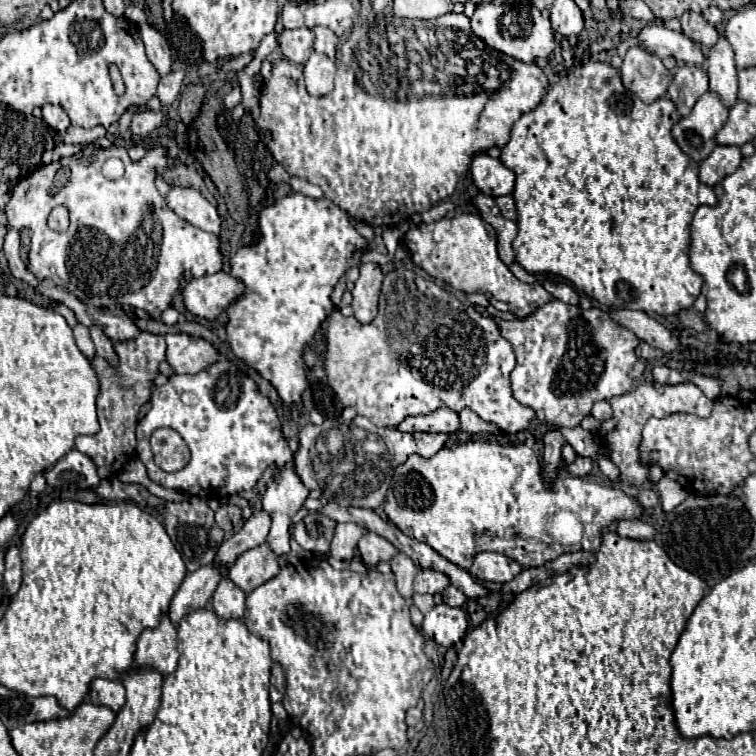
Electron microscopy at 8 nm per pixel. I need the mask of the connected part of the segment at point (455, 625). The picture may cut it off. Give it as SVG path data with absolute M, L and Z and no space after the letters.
M446 603L434 605L422 621L422 629L440 645L454 647L466 633L468 621L462 609L450 607Z

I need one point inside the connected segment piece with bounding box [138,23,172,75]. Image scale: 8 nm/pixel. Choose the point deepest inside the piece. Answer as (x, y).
(157, 49)

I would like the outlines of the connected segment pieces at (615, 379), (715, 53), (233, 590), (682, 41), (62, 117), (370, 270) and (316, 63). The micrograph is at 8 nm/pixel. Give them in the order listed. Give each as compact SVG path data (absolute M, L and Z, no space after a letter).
M552 299L526 319L500 321L500 333L516 353L516 369L510 375L514 397L534 409L548 427L576 427L594 401L632 389L628 373L636 363L634 349L640 341L628 329L614 325L600 307L582 309Z
M720 35L718 43L710 47L706 73L710 77L710 89L714 89L714 93L718 93L722 101L726 101L726 107L734 105L738 93L738 71L732 45L724 35Z
M222 579L212 595L212 607L222 619L240 619L246 611L246 593L230 579Z
M652 25L652 27L644 27L638 37L642 41L642 47L652 51L660 59L672 55L676 61L684 61L692 65L706 63L706 55L702 53L702 49L680 31L670 31L664 25Z
M44 105L42 107L42 117L58 133L66 133L66 129L70 127L70 117L60 105Z
M362 263L360 277L352 291L352 309L354 309L354 317L360 323L370 323L376 317L382 279L384 273L378 263Z
M312 51L310 59L304 65L304 77L306 77L306 89L314 97L322 97L332 91L334 87L334 61L328 59L324 53Z

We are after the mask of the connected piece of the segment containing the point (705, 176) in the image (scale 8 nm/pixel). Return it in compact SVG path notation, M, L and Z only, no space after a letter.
M718 145L708 155L708 159L704 159L700 163L700 181L704 185L714 187L718 181L722 181L730 173L734 173L738 169L740 161L742 161L742 153L740 153L738 147L734 147L734 145Z

